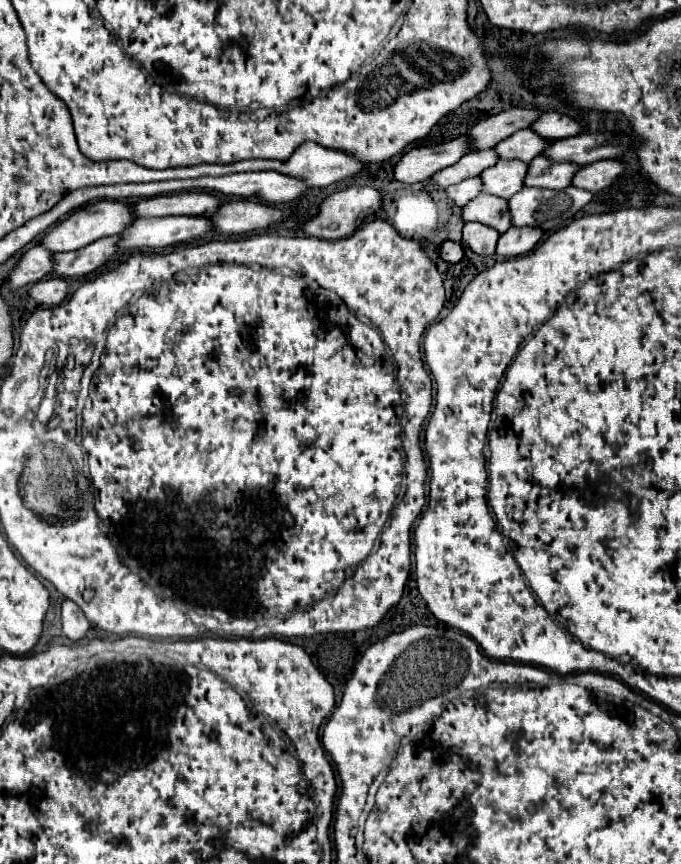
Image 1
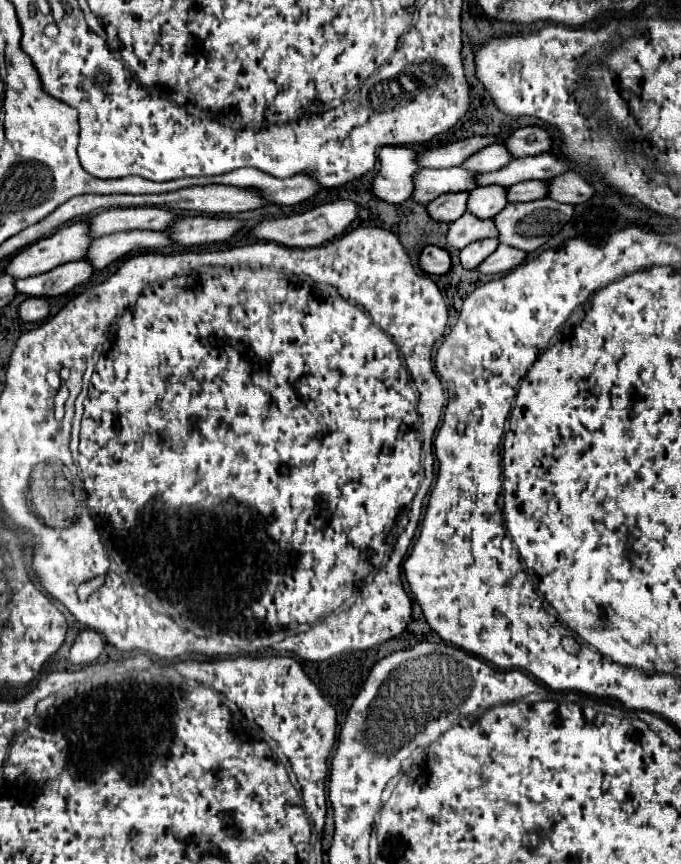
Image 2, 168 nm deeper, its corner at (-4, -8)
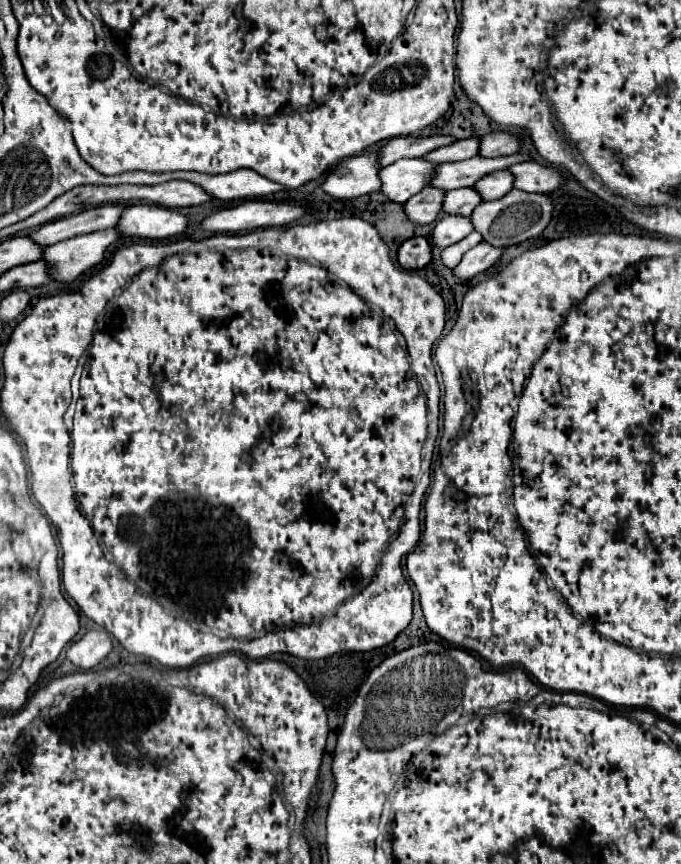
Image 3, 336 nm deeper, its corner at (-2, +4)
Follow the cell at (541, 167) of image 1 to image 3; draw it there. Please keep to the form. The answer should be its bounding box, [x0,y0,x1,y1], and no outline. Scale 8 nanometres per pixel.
[473,170,513,200]

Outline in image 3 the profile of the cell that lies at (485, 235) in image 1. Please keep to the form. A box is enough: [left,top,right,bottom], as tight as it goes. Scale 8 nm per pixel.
[441,230,481,268]

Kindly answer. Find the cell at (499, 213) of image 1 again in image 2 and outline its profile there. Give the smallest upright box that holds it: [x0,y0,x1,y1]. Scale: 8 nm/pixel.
[447,212,495,250]

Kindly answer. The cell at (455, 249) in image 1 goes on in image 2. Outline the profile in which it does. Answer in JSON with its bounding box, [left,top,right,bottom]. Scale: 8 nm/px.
[419,246,451,274]

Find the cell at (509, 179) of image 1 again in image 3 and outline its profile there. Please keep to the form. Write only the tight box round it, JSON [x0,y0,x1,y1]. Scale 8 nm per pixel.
[443,188,481,216]

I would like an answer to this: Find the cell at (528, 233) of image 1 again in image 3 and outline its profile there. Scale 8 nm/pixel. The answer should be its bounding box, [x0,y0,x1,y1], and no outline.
[453,242,505,280]

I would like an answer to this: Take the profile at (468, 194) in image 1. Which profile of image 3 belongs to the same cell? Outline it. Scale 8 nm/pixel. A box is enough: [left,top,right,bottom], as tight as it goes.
[403,186,445,224]

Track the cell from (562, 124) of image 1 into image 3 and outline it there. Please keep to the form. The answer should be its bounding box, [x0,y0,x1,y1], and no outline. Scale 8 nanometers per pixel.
[479,132,521,158]

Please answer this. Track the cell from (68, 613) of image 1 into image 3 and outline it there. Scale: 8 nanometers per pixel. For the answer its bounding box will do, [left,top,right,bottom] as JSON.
[67,630,111,670]

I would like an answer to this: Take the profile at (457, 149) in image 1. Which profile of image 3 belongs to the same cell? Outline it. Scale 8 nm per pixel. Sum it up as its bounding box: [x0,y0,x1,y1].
[323,152,381,198]

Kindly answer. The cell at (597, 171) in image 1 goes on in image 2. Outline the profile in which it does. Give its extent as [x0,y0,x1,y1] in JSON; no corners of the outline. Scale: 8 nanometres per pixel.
[547,170,593,204]

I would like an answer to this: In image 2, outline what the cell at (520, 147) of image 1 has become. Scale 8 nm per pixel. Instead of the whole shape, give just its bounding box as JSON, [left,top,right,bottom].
[461,144,511,172]

